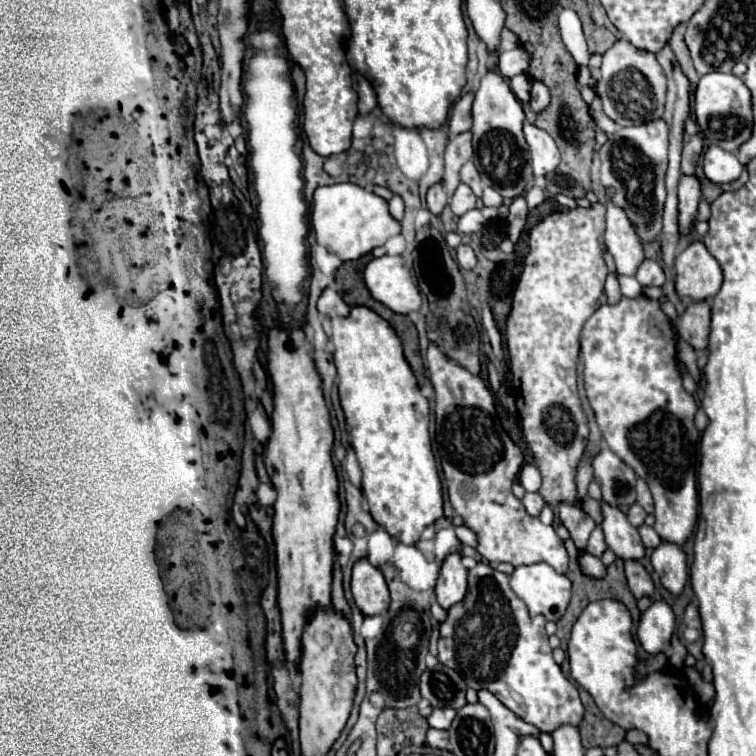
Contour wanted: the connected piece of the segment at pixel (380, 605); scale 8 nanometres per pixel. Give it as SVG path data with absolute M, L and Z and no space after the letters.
M366 558L358 560L352 570L352 594L364 616L376 616L388 610L390 594L382 572Z

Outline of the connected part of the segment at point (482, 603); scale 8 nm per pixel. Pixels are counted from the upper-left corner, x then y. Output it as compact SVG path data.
M476 564L468 572L468 594L462 602L448 610L444 622L440 622L438 660L442 652L442 664L456 670L464 682L474 690L492 692L508 710L528 724L534 724L540 732L552 734L562 724L578 726L584 718L584 706L580 702L578 688L562 674L560 666L552 658L548 634L544 630L546 618L530 616L526 604L508 586L508 576L494 570L488 564Z

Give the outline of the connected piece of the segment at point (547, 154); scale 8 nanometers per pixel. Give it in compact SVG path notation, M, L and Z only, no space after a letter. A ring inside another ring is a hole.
M524 124L524 138L530 146L534 176L542 178L542 176L554 172L560 164L560 152L558 152L552 136L546 134L544 130L536 128L534 124Z

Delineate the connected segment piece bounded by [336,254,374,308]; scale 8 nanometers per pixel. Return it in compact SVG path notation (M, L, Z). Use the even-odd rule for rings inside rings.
M366 254L360 260L354 262L344 262L342 268L338 270L338 276L342 282L338 284L338 292L344 298L344 302L352 304L352 306L368 306L370 308L370 294L362 282L362 274L364 274L364 266L372 260L372 254Z

